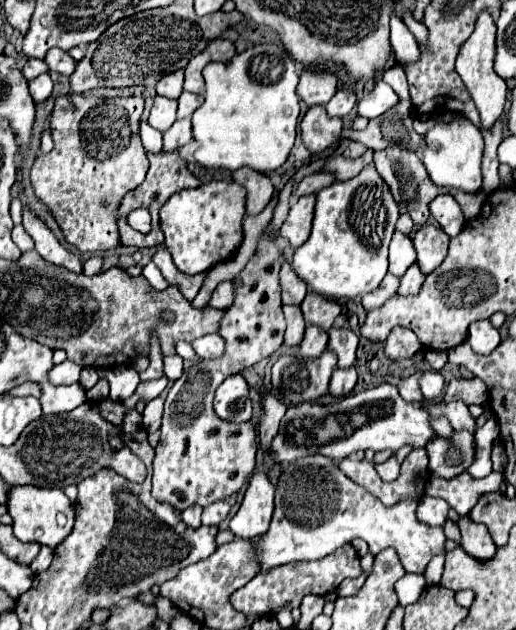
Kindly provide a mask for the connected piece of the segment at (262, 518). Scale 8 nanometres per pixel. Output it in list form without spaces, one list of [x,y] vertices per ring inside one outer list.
[[[265,472],[253,474],[249,480],[249,488],[243,496],[243,502],[237,514],[229,522],[229,530],[239,538],[259,538],[267,532],[275,502],[273,502],[275,488],[269,482]]]

